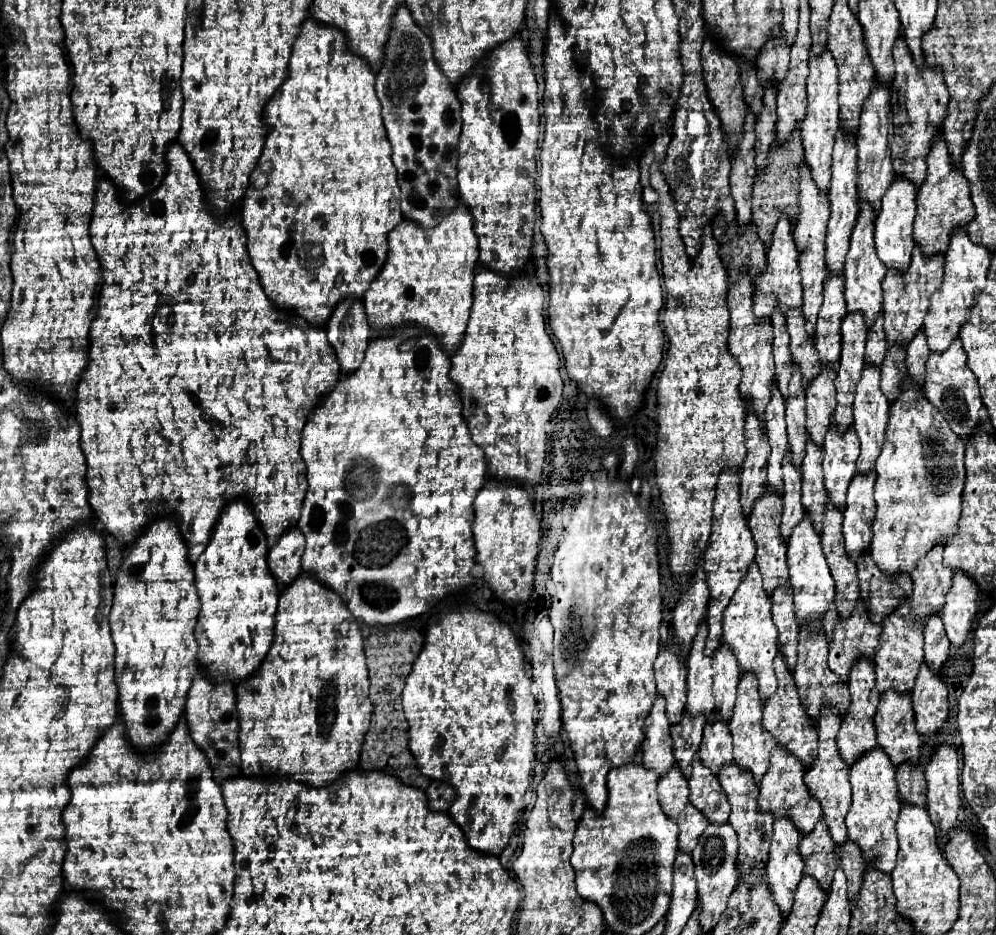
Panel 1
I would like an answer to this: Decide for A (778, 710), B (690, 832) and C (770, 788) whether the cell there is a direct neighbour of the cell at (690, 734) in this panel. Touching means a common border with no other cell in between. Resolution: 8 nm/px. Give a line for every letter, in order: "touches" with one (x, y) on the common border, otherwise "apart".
A: apart
B: touches (681, 771)
C: apart

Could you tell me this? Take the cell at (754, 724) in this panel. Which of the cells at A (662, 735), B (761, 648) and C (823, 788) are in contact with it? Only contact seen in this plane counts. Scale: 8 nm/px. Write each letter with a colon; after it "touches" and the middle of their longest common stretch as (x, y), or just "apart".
A: apart
B: touches (757, 685)
C: apart

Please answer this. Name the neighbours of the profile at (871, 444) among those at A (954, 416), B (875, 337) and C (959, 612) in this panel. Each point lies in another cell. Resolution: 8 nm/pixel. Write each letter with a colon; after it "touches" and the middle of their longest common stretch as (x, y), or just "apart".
A: apart
B: touches (872, 365)
C: apart

